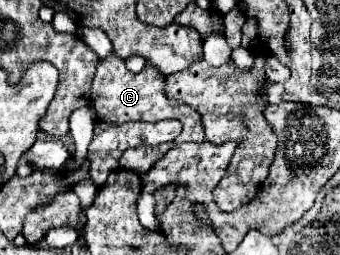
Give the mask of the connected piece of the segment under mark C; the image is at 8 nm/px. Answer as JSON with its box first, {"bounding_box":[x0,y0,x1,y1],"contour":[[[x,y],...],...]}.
{"bounding_box":[90,52,204,144],"contour":[[[112,52],[108,58],[98,62],[98,70],[92,80],[92,90],[90,90],[92,92],[90,102],[96,110],[98,120],[104,120],[110,124],[124,124],[130,120],[156,122],[156,120],[164,120],[164,118],[176,118],[184,126],[182,134],[178,136],[178,144],[180,142],[204,142],[202,116],[192,106],[178,106],[178,102],[170,102],[164,96],[162,84],[164,84],[164,74],[156,66],[146,64],[142,68],[142,72],[132,74],[126,68],[126,64],[122,62],[122,58]]]}

